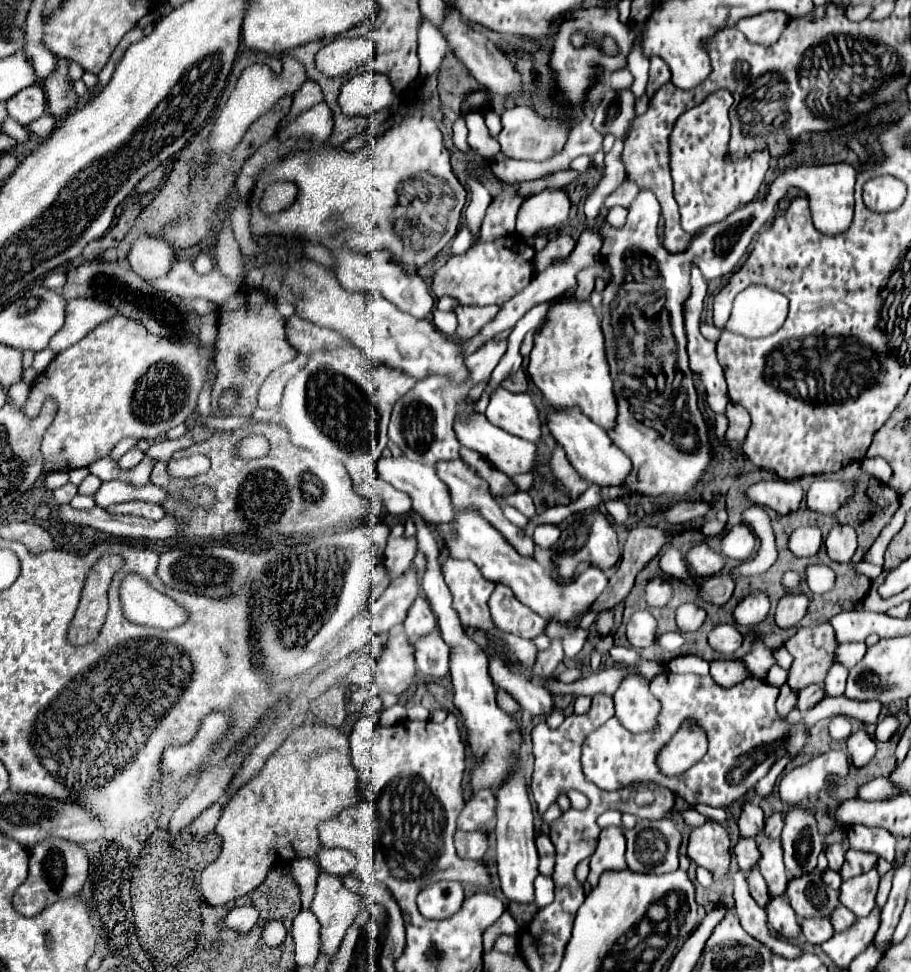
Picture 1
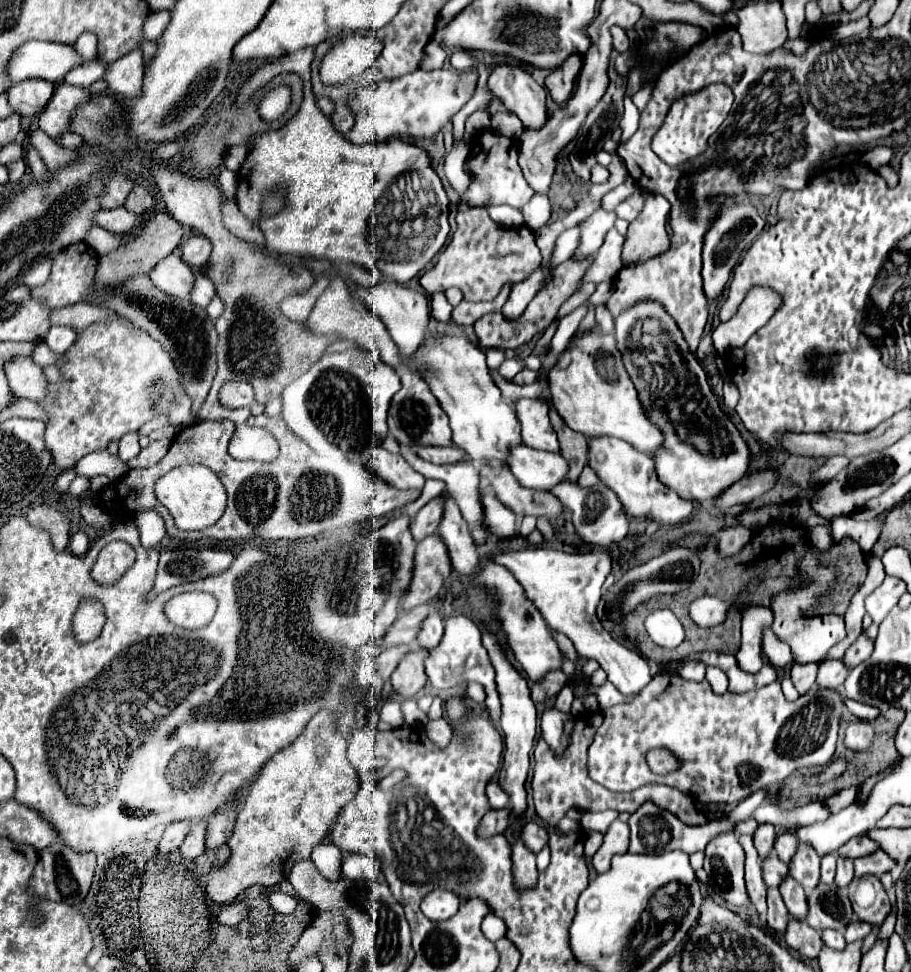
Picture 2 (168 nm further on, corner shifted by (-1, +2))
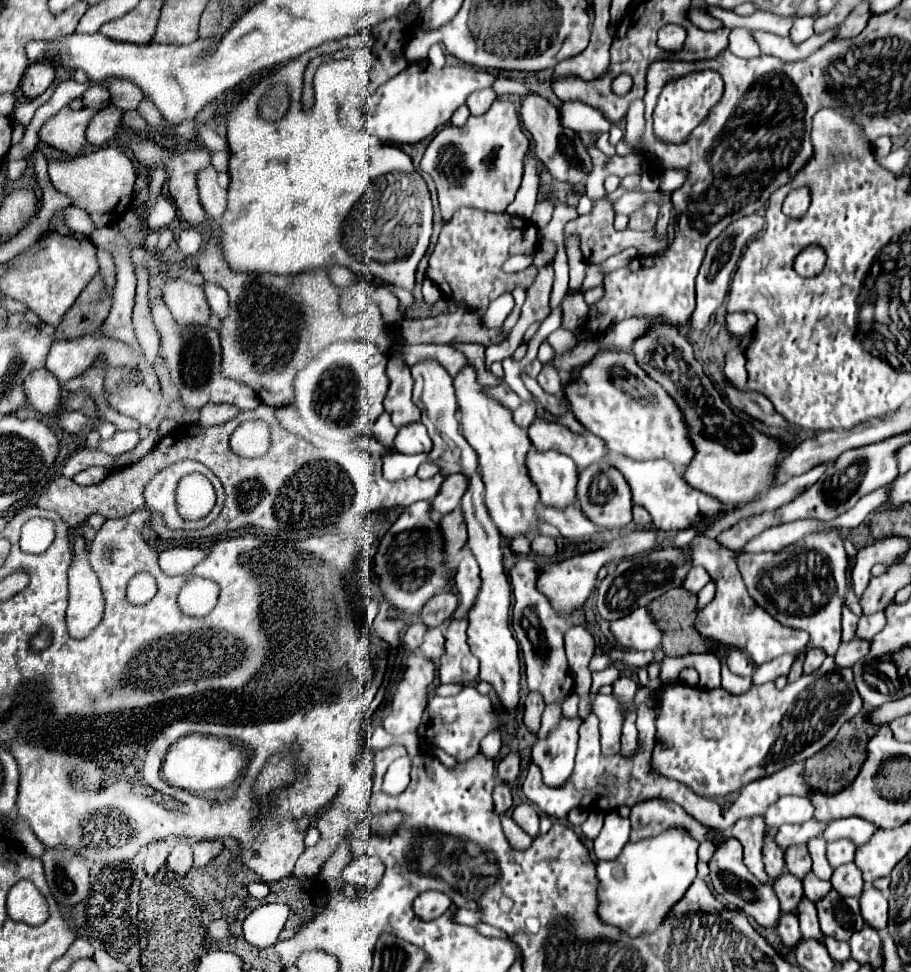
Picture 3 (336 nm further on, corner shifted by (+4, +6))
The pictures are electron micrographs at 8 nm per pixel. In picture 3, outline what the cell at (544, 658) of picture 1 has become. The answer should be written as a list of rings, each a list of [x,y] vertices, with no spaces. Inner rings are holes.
[[[528,693],[526,701],[524,701],[524,723],[532,729],[538,731],[540,729],[540,715],[544,711],[544,699],[540,693]]]

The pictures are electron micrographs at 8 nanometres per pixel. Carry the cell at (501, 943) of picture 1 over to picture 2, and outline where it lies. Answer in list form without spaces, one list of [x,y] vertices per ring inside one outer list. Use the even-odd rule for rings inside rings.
[[[487,913],[485,919],[483,919],[483,923],[481,923],[481,931],[485,933],[485,937],[487,937],[489,941],[497,941],[497,939],[505,937],[505,923],[503,923],[503,919],[499,919],[497,915]]]

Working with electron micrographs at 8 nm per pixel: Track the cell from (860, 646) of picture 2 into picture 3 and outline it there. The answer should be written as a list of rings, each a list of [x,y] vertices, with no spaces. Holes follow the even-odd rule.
[[[884,613],[880,615],[862,615],[860,621],[858,621],[858,627],[856,627],[856,637],[858,639],[864,639],[864,641],[870,641],[878,631],[882,631],[882,627],[886,625],[886,617]]]

